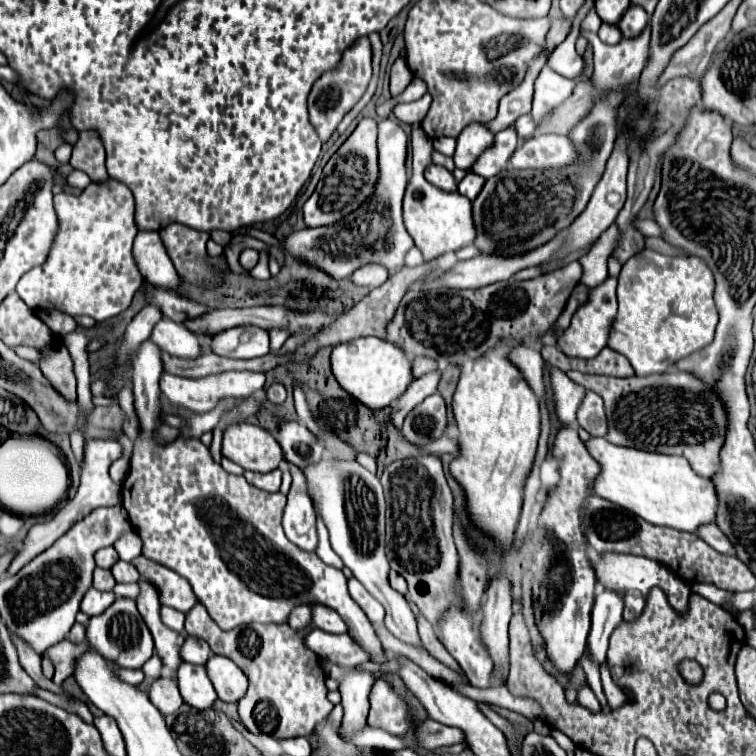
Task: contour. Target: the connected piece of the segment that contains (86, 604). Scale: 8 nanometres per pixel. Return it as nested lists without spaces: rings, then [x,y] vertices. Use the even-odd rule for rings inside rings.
[[[90,588],[84,598],[82,598],[82,604],[80,604],[80,610],[88,616],[98,616],[102,614],[112,602],[116,600],[116,596],[112,592],[100,592],[100,590],[94,590]]]

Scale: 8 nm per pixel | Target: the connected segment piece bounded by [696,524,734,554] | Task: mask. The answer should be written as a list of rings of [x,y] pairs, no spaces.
[[[704,524],[704,526],[698,526],[698,532],[696,532],[706,544],[710,544],[714,550],[718,552],[724,552],[724,554],[734,554],[734,548],[732,544],[728,542],[728,538],[722,534],[722,530],[714,524]]]

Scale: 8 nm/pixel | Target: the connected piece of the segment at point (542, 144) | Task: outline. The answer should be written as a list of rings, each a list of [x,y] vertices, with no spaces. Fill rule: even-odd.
[[[542,134],[534,136],[522,146],[516,148],[510,162],[514,168],[560,168],[568,166],[574,158],[574,148],[568,142],[568,136],[556,136],[556,134]]]

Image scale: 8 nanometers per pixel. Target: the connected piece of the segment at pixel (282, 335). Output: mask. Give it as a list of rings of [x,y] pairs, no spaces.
[[[270,330],[270,352],[276,352],[286,342],[288,334],[284,330]]]

